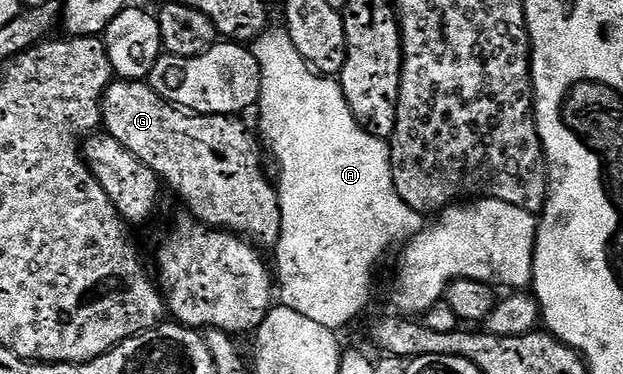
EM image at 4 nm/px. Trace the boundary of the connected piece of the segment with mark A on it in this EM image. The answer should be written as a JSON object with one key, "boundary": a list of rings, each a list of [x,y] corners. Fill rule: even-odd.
{"boundary":[[[267,27],[259,37],[253,39],[249,50],[259,66],[259,100],[256,105],[258,112],[258,136],[272,149],[276,162],[280,165],[280,182],[278,181],[278,193],[280,195],[280,236],[276,239],[274,253],[276,253],[276,266],[274,262],[274,274],[278,279],[278,298],[283,305],[290,307],[294,312],[306,316],[306,320],[314,320],[314,324],[322,324],[327,330],[339,331],[340,326],[352,322],[364,310],[368,297],[372,294],[372,273],[376,265],[384,258],[384,253],[391,246],[399,247],[401,244],[420,233],[426,225],[425,215],[419,210],[410,208],[398,196],[398,188],[394,184],[392,175],[392,152],[389,143],[382,138],[376,138],[370,132],[366,132],[354,120],[354,116],[348,107],[348,101],[339,81],[332,76],[317,73],[308,62],[305,61],[294,42],[290,39],[287,27]]]}

